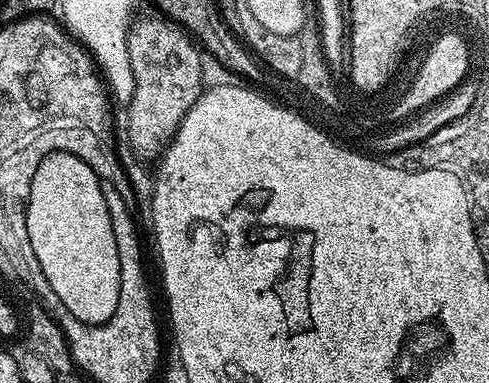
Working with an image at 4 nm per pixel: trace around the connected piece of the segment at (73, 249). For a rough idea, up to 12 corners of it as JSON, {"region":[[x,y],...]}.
{"region":[[50,152],[29,240],[73,317],[117,310],[120,263],[103,184]]}

